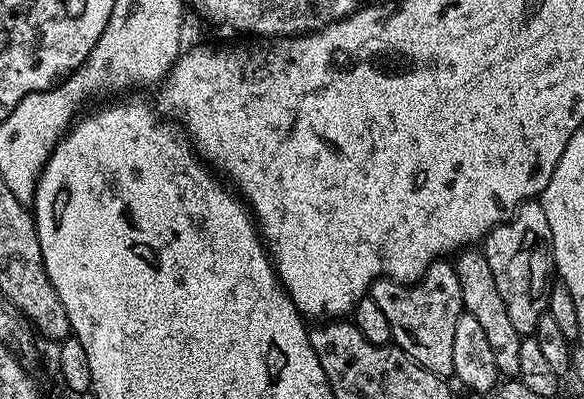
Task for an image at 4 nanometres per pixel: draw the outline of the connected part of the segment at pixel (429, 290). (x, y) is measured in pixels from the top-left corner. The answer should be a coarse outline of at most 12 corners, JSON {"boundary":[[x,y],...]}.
{"boundary":[[449,259],[408,284],[370,287],[390,338],[424,370],[453,377],[464,309]]}

